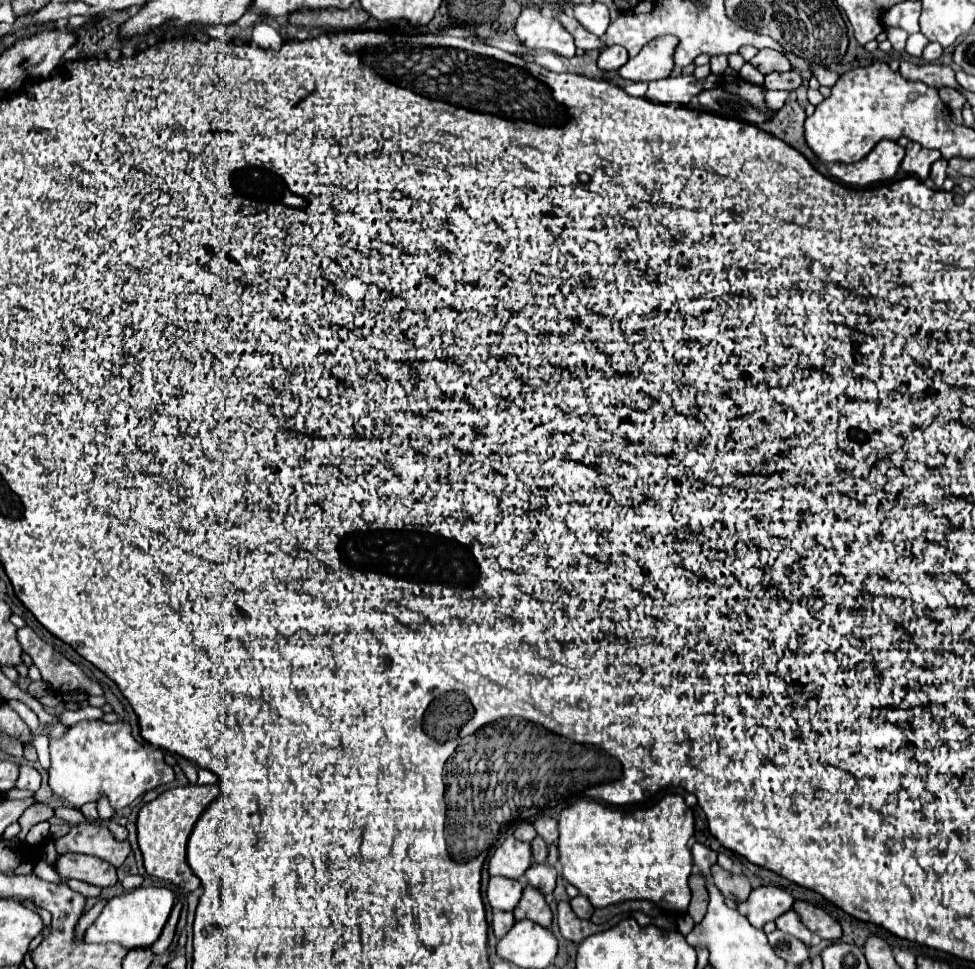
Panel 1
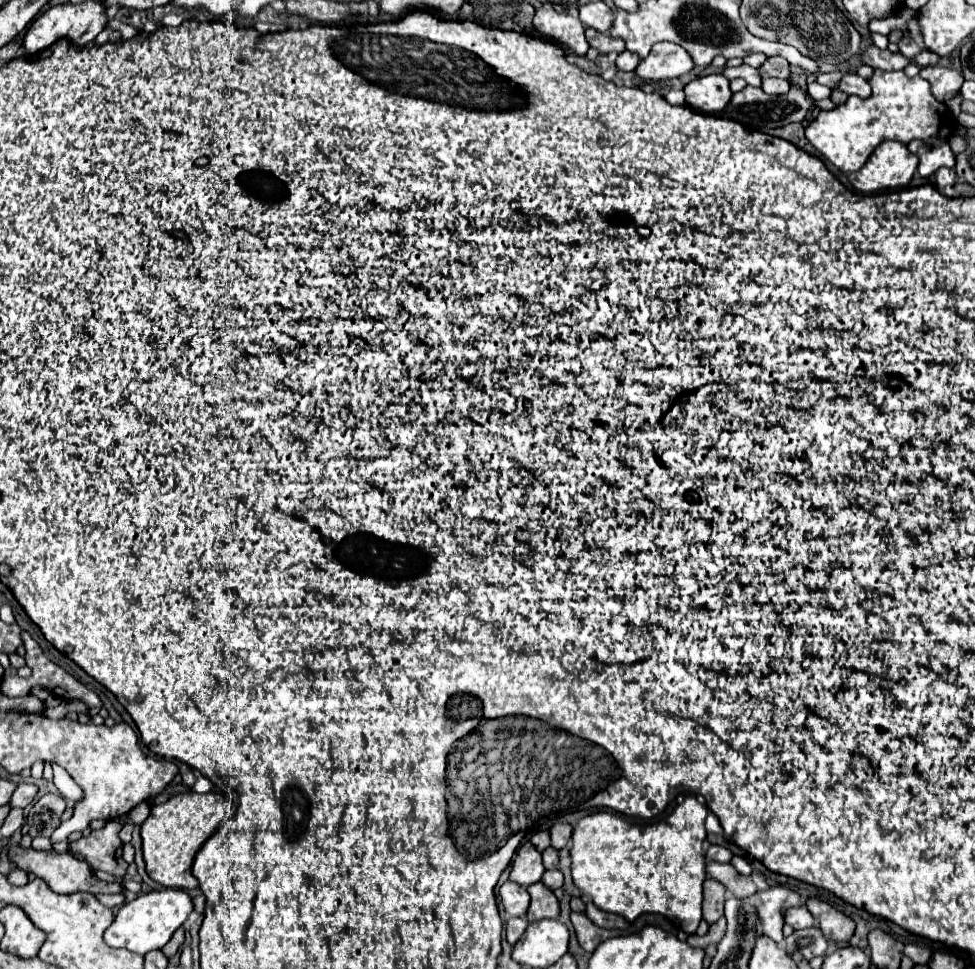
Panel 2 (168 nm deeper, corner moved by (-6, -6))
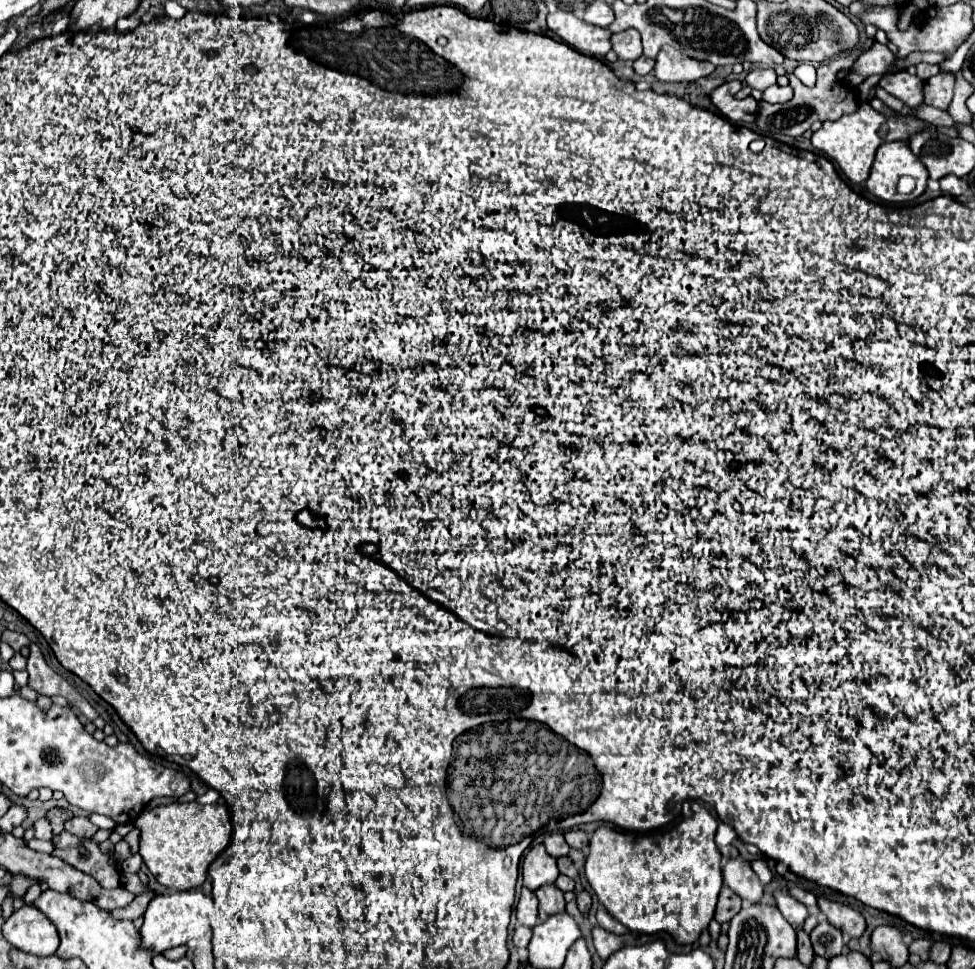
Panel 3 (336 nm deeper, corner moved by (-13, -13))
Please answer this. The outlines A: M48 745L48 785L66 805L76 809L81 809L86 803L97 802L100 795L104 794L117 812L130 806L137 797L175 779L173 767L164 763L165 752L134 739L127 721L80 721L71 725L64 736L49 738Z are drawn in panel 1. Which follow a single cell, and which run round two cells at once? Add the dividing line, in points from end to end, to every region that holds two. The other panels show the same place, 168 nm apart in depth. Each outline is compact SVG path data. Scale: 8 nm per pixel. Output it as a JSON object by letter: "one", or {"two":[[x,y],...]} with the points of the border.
{"A":"one"}

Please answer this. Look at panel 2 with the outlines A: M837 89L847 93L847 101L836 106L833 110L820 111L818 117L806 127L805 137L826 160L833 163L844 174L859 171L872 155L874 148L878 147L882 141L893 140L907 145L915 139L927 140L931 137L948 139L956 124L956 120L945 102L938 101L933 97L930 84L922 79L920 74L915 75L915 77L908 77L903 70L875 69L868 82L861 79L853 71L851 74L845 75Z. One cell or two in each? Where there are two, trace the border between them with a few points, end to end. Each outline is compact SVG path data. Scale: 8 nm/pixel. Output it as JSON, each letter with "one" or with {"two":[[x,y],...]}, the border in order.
{"A":{"two":[[869,82],[871,94],[868,97],[856,94],[848,96]]}}

